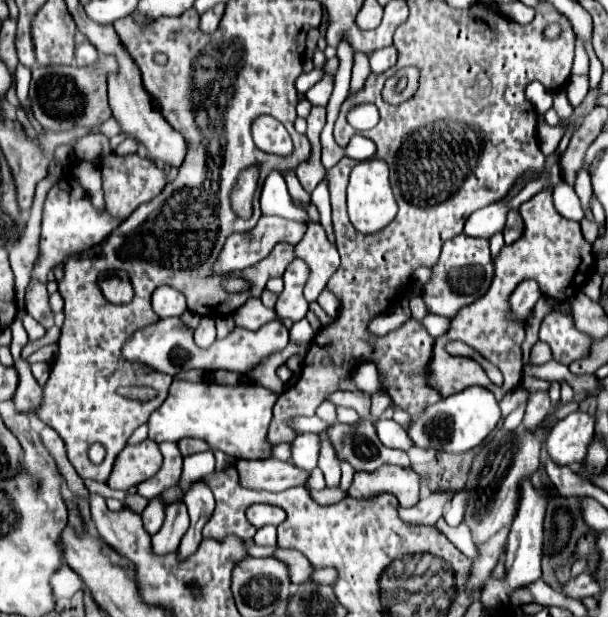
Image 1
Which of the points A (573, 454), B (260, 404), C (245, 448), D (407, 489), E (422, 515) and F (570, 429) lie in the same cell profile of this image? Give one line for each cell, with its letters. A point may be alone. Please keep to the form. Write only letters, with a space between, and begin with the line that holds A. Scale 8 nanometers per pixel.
A F
B C
D
E

